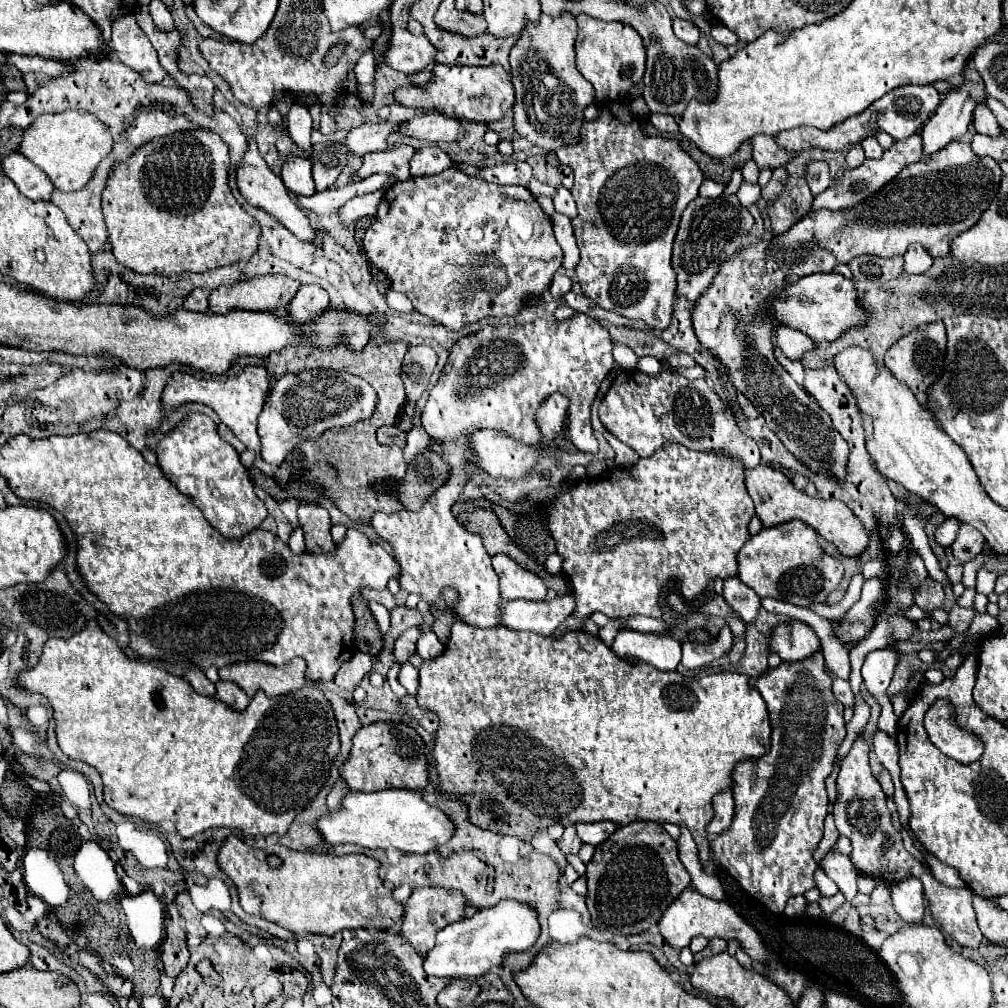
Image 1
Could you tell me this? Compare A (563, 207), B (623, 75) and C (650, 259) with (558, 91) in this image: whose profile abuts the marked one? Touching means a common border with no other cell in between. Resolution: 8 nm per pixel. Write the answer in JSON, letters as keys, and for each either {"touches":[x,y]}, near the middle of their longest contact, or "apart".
{"A":"apart","B":{"touches":[575,61]},"C":{"touches":[575,142]}}

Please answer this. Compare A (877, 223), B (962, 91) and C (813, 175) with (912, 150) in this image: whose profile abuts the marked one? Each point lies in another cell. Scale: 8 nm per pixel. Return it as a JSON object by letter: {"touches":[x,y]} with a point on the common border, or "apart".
{"A":{"touches":[870,195]},"B":{"touches":[922,143]},"C":{"touches":[824,189]}}

